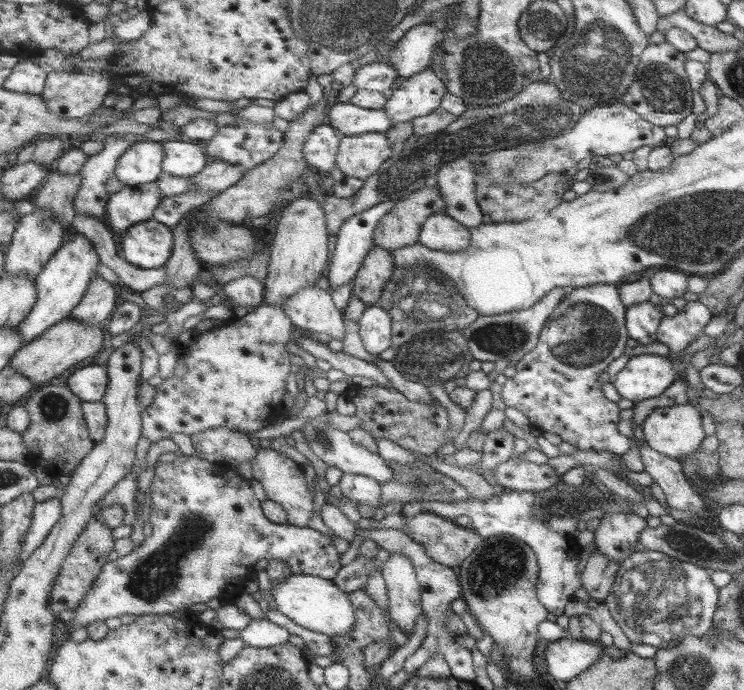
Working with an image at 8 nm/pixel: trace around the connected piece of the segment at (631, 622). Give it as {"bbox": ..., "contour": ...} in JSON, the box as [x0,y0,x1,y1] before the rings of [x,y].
{"bbox":[602,551,719,649],"contour":[[[634,551],[622,561],[610,587],[610,594],[602,603],[630,641],[653,645],[657,649],[670,649],[684,643],[686,637],[700,638],[714,628],[716,608],[719,607],[719,588],[712,582],[709,569],[690,561],[681,561],[663,552]]]}

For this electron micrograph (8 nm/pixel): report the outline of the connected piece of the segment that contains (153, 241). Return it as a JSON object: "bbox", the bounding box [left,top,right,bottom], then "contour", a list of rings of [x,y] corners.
{"bbox":[122,219,172,269],"contour":[[[152,219],[127,228],[122,237],[122,258],[142,269],[166,267],[172,253],[172,230]]]}

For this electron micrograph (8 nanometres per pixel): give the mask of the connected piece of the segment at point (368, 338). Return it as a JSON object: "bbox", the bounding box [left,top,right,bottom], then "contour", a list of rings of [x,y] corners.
{"bbox":[357,305,392,355],"contour":[[[377,305],[366,307],[357,323],[358,334],[368,352],[377,355],[392,346],[391,322],[387,310]]]}

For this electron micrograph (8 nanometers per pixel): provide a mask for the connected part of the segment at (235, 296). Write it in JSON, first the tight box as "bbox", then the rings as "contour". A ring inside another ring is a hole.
{"bbox":[223,277,265,309],"contour":[[[242,277],[231,280],[223,285],[225,306],[228,309],[244,308],[244,306],[255,308],[263,303],[265,285],[252,277]]]}

